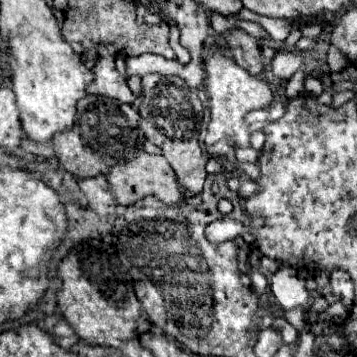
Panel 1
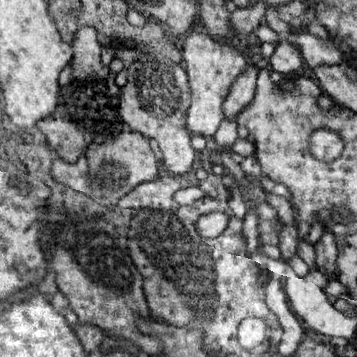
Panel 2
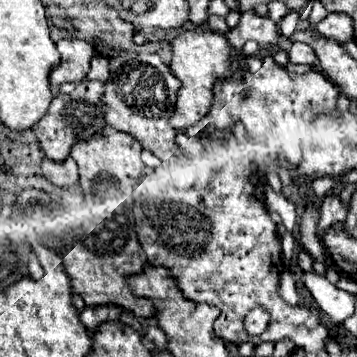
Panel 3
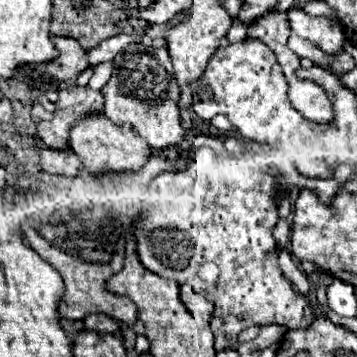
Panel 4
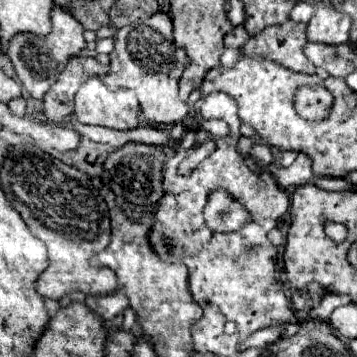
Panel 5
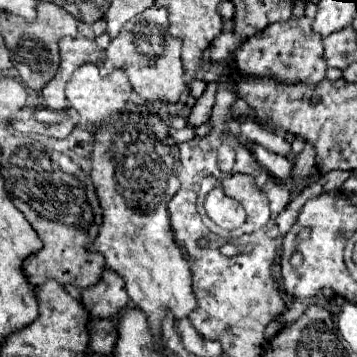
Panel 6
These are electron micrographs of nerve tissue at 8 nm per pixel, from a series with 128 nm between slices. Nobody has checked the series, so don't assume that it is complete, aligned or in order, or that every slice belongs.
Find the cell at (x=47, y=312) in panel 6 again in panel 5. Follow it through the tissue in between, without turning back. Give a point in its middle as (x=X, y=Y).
(x=74, y=345)

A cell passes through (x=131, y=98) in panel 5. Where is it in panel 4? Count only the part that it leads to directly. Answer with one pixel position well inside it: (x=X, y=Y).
(x=103, y=148)

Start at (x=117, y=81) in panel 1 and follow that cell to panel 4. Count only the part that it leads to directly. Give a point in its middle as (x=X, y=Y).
(x=30, y=84)

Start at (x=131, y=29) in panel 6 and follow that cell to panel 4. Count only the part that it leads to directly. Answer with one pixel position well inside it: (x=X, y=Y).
(x=143, y=93)

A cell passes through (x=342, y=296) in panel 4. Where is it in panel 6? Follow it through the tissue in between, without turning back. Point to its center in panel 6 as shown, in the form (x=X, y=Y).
(x=355, y=325)

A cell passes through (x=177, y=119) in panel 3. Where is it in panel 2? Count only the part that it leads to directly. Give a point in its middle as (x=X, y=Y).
(x=213, y=65)

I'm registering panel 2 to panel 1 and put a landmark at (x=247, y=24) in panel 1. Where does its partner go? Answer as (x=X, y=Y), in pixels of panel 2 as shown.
(x=237, y=20)

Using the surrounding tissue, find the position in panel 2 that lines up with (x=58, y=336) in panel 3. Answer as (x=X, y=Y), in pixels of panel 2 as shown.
(x=52, y=350)

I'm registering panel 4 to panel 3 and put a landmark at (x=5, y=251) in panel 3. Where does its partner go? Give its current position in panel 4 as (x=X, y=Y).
(x=13, y=256)

